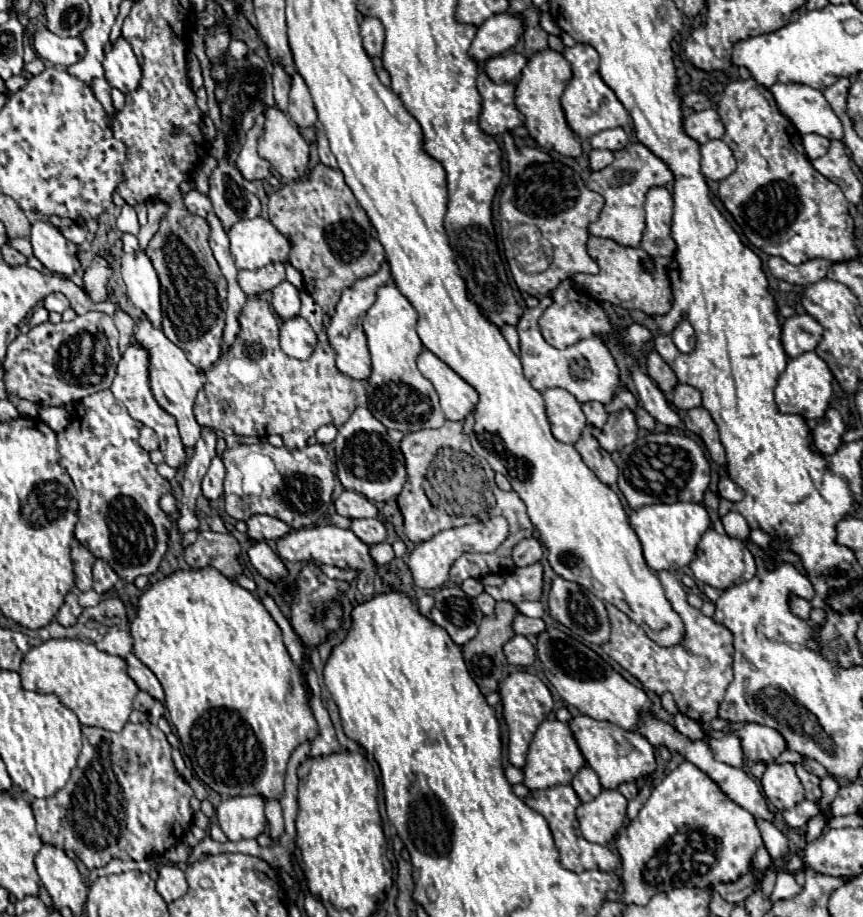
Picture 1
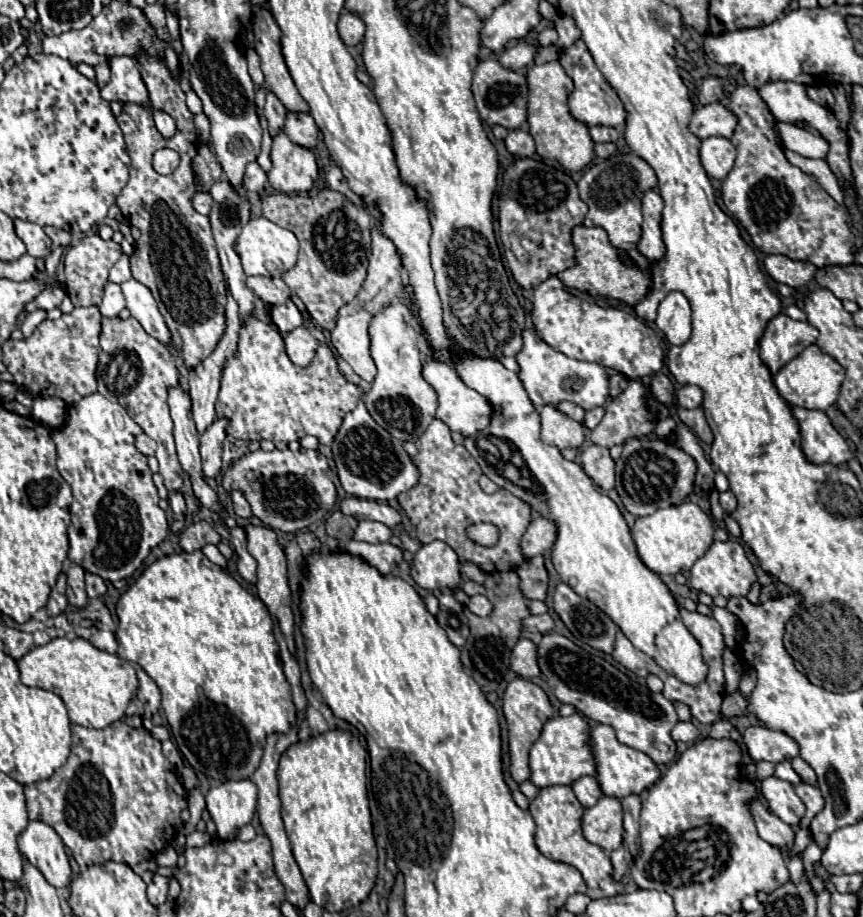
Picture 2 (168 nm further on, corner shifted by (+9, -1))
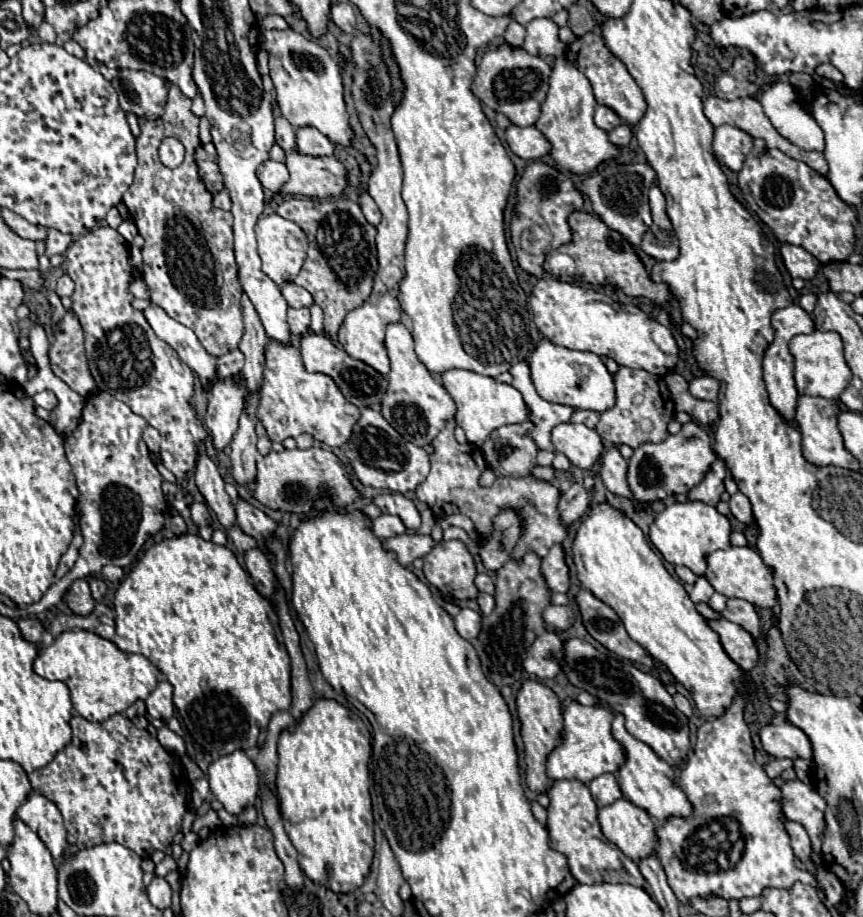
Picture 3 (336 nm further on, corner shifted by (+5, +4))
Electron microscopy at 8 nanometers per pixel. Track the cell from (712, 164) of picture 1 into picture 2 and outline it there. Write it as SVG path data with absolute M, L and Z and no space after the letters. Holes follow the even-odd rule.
M722 136L706 138L702 140L702 146L700 146L700 160L708 176L724 180L734 166L736 148L728 138L722 138Z

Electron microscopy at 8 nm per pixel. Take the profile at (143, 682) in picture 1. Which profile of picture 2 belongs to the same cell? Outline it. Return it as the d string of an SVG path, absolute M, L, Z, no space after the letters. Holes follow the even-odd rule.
M136 666L136 672L138 672L138 680L140 680L138 700L144 704L146 714L154 714L160 710L160 688L140 666Z

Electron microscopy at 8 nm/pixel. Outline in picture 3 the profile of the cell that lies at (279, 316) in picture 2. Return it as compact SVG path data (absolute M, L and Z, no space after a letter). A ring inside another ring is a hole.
M288 309L288 327L294 335L306 335L310 331L310 311L308 309Z

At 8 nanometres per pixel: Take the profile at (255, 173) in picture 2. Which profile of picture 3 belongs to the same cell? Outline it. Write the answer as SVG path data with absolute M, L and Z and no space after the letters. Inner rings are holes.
M272 159L264 161L258 165L256 169L258 181L262 183L262 187L270 193L278 193L282 189L282 185L288 181L288 169L284 163L276 163Z

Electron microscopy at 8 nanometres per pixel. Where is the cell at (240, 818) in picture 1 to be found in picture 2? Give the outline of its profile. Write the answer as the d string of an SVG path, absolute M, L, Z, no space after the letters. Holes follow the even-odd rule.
M252 780L220 782L206 794L208 812L216 824L218 838L234 840L238 830L248 824L256 812L258 788Z

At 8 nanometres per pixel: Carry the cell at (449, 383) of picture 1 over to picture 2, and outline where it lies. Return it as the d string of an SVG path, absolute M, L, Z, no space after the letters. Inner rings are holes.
M430 360L430 362L424 366L422 376L424 376L424 380L426 380L426 382L436 390L436 394L438 394L436 418L440 418L444 424L448 424L450 430L460 432L464 438L474 436L476 432L484 430L484 428L490 424L490 420L496 416L494 406L490 406L490 402L486 402L486 398L484 398L482 394L478 394L476 390L468 388L452 366L442 364L442 362L436 362L436 360Z

